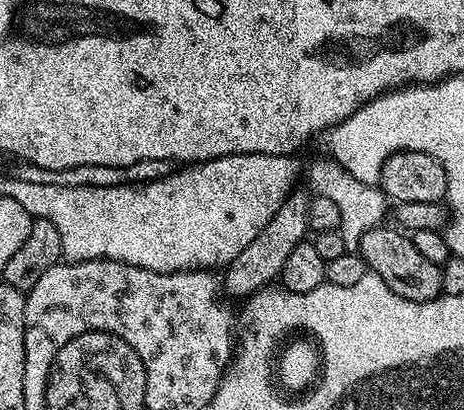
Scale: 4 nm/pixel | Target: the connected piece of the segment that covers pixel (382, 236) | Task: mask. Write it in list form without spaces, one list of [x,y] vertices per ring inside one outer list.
[[[380,225],[369,229],[359,242],[357,253],[367,262],[367,270],[370,274],[381,277],[393,293],[405,297],[409,301],[424,303],[430,299],[439,298],[443,286],[441,285],[441,267],[440,264],[428,261],[420,251],[417,245],[413,245],[410,234],[402,230]]]

